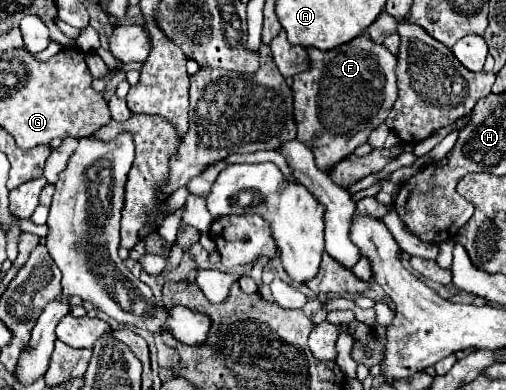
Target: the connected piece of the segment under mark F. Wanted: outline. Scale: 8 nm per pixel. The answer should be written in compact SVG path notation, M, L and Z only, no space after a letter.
M367 34L325 52L309 48L307 54L309 68L295 74L291 86L297 140L313 150L317 168L329 172L387 120L397 100L397 56L387 46L375 44Z

